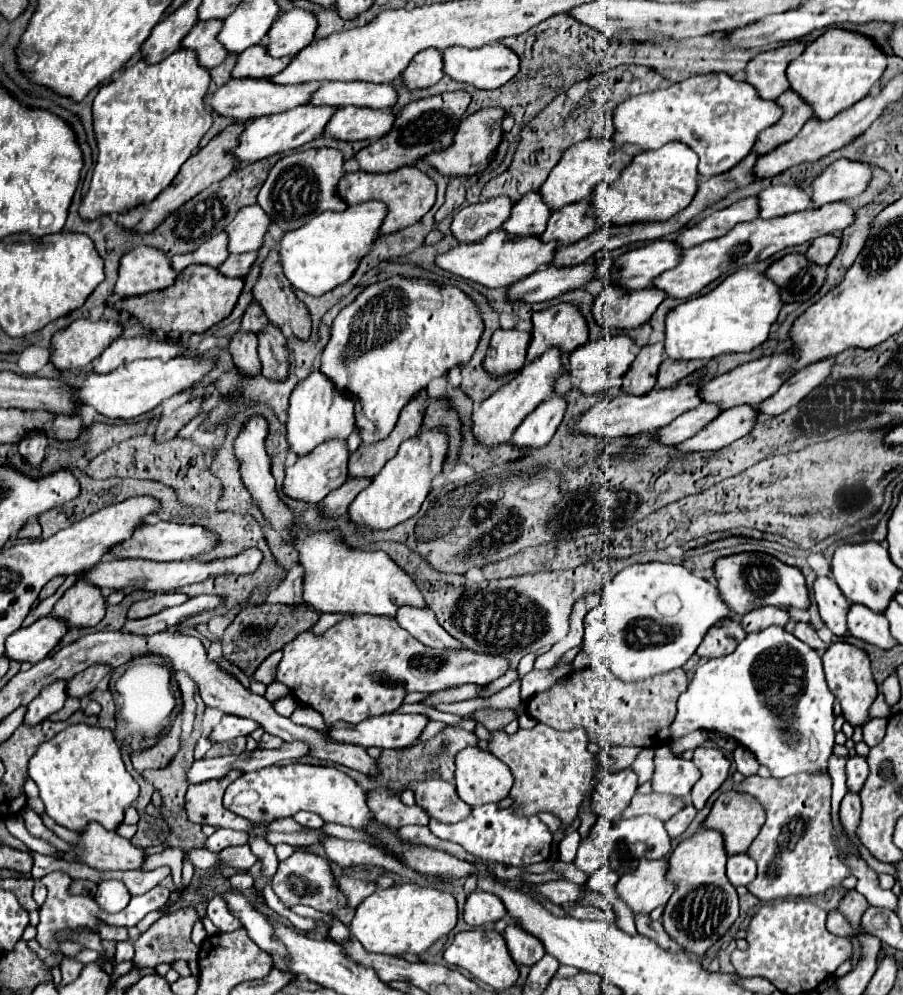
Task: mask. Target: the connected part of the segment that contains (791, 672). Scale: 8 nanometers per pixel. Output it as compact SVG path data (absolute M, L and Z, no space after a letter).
M770 626L762 632L748 634L732 654L708 660L696 668L696 676L678 700L678 714L672 722L672 740L678 740L680 736L694 730L722 732L748 748L774 778L786 778L798 772L818 774L826 772L828 758L832 756L834 748L836 732L832 706L834 696L824 680L820 654L784 628Z

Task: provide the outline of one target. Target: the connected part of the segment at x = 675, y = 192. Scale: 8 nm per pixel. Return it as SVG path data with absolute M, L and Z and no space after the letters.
M666 144L660 152L640 152L616 182L600 182L594 188L588 216L602 222L602 228L670 220L692 202L698 190L696 178L696 154L682 144Z

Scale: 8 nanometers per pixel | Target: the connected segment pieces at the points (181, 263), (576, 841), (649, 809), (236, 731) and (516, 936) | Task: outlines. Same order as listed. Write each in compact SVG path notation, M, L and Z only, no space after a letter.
M222 232L220 236L214 236L208 240L208 244L202 244L196 252L178 254L172 256L172 266L176 272L182 272L190 264L208 264L208 266L220 266L228 258L228 234Z
M570 832L558 846L558 854L560 854L560 862L566 862L566 864L572 864L574 858L576 858L576 850L580 846L580 834L578 832Z
M652 792L652 794L634 794L634 798L632 798L630 806L624 810L622 818L652 814L658 820L666 822L676 812L680 812L684 806L686 806L686 802L682 798L668 796L668 794L656 794L656 792Z
M224 714L222 720L212 728L208 738L212 742L226 742L226 740L232 740L232 738L238 738L238 736L248 736L256 728L258 728L258 724L252 724L252 720L244 720L244 718L238 718L238 716Z
M508 922L504 938L506 938L508 950L514 958L514 962L520 966L534 966L546 954L544 946L540 946L540 940L536 940L528 932L516 928L512 922Z

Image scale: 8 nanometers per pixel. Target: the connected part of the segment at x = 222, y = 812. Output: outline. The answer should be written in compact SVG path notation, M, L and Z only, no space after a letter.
M232 770L232 772L228 772L228 776L224 776L220 780L208 780L204 784L188 788L186 806L184 806L188 820L196 822L196 824L210 824L214 828L246 830L248 822L240 820L238 816L232 816L232 812L228 812L228 808L224 808L224 804L222 804L224 790L240 774L242 774L240 770Z

